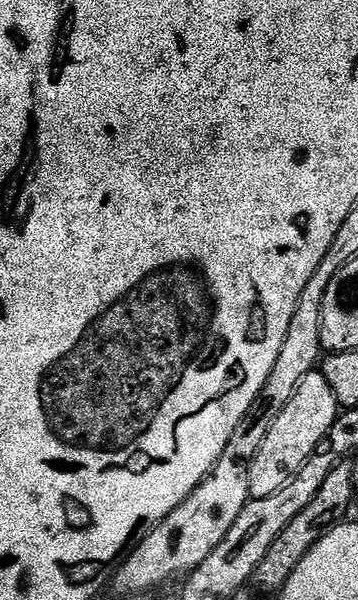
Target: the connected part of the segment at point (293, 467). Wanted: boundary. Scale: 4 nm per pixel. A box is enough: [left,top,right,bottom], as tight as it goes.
[249,369,338,499]

